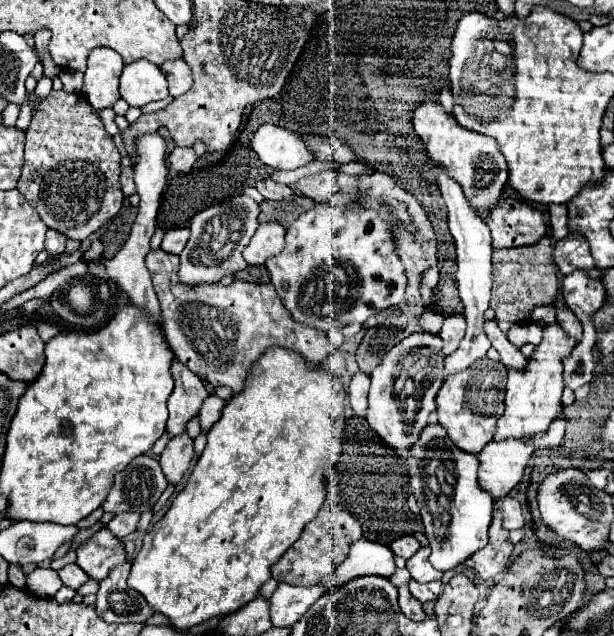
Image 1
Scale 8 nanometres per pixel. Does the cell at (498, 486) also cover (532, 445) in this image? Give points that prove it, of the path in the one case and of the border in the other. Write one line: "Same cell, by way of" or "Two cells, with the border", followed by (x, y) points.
Same cell, by way of (505, 460)

